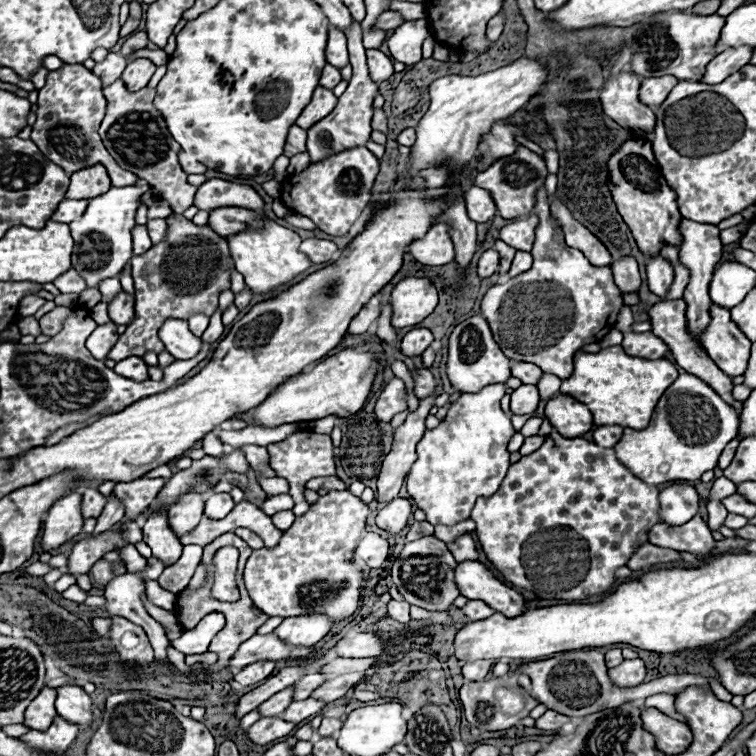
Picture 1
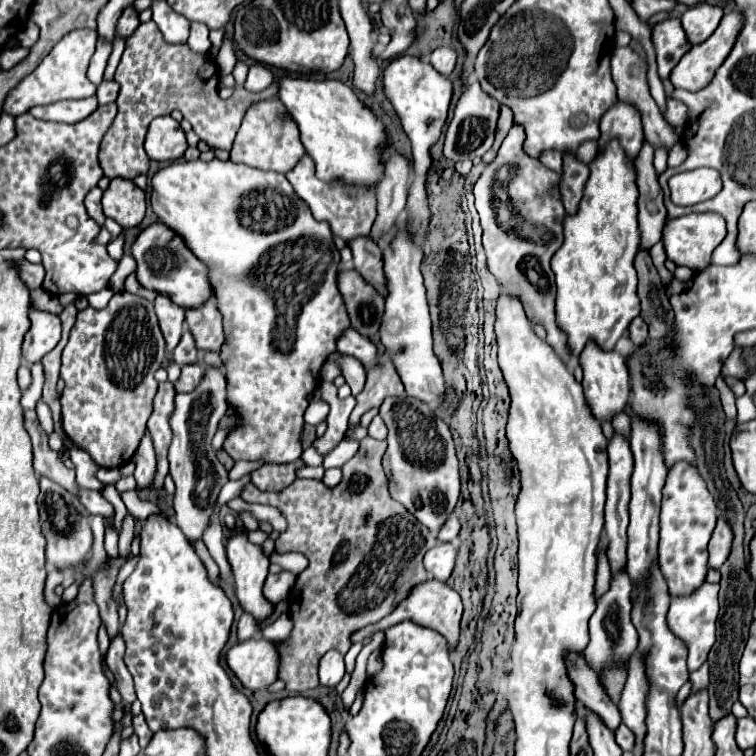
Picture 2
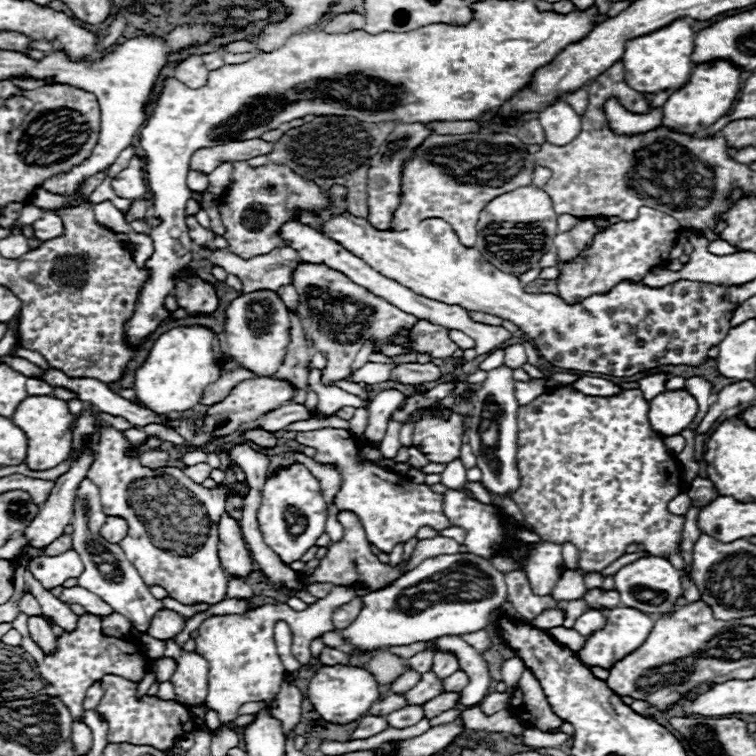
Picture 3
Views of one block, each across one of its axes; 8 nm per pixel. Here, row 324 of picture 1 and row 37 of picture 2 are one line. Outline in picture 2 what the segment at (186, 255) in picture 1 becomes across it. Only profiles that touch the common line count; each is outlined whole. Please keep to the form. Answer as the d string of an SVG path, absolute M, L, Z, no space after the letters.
M152 20L142 22L132 36L128 36L114 80L120 84L120 94L116 100L118 114L100 142L98 162L104 176L126 180L148 172L150 160L144 152L144 136L154 118L180 110L200 140L204 140L208 146L230 150L246 110L254 103L278 94L278 82L272 82L272 86L259 93L248 92L243 87L239 107L227 107L226 100L218 96L218 68L214 60L210 60L206 54L194 54L188 44L170 46L168 42L162 42L162 34L158 34L158 26L154 26Z

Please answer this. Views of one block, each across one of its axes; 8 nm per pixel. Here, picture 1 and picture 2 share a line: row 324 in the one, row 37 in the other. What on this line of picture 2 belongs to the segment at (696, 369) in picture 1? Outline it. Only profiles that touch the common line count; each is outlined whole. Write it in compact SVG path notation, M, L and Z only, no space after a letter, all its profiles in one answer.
M670 18L652 28L652 42L658 56L658 74L666 80L680 58L692 48L678 18Z

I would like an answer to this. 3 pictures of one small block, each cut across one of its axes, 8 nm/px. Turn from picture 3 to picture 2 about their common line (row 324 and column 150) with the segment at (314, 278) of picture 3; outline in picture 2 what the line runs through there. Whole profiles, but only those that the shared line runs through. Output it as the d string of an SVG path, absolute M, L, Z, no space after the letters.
M118 292L110 298L108 306L94 310L88 306L78 312L76 324L70 332L70 340L62 352L60 376L66 382L62 390L62 426L66 436L76 442L78 448L86 450L92 460L102 468L122 468L134 456L144 432L146 420L150 418L152 398L158 390L154 372L164 360L164 338L154 314L154 304L138 298L130 292Z

